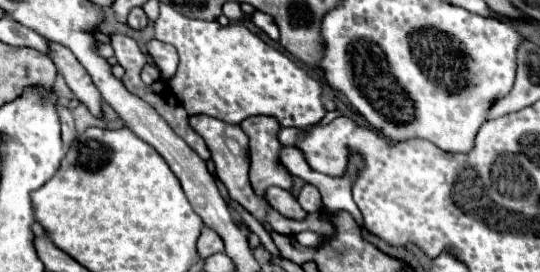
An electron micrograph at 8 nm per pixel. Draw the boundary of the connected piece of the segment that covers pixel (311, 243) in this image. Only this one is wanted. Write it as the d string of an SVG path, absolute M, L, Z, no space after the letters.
M302 231L296 235L296 239L306 247L316 247L322 237L320 237L320 233L314 233L314 231Z

